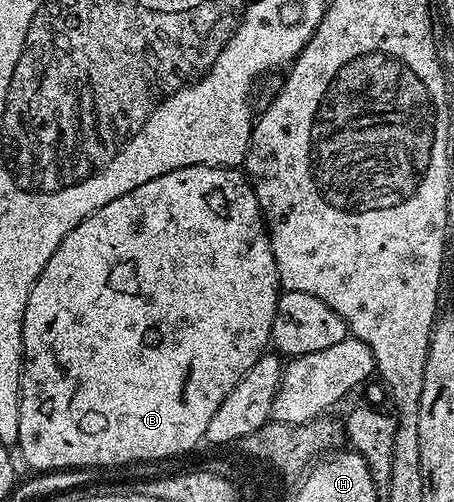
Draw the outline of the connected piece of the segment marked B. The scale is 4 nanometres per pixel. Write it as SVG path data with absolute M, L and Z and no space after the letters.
M186 166L177 168L173 172L165 172L137 188L133 192L125 192L125 196L117 196L117 200L109 200L105 208L97 208L88 218L82 218L61 240L57 252L49 256L49 264L37 276L33 284L33 292L29 292L29 304L25 308L23 317L23 368L21 371L21 381L19 383L19 440L17 450L23 453L23 458L35 470L67 470L70 466L123 466L126 462L151 462L154 458L175 458L178 454L183 454L186 450L191 450L200 441L206 439L209 420L213 420L213 412L221 408L221 400L233 392L233 388L253 368L253 364L259 362L260 356L268 349L271 340L271 329L273 328L273 316L277 308L277 300L281 293L279 284L279 273L277 264L273 256L271 238L267 234L267 227L263 221L263 212L259 209L259 201L255 198L255 190L250 181L238 169L224 168L222 166Z

